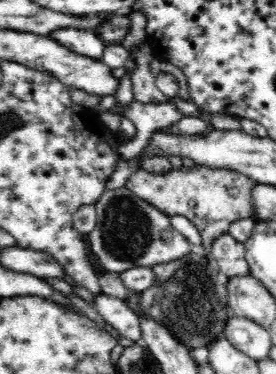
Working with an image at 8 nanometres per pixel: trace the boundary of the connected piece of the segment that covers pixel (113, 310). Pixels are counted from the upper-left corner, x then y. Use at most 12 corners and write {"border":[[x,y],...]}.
{"border":[[95,294],[95,310],[121,335],[142,340],[140,318],[124,300]]}

